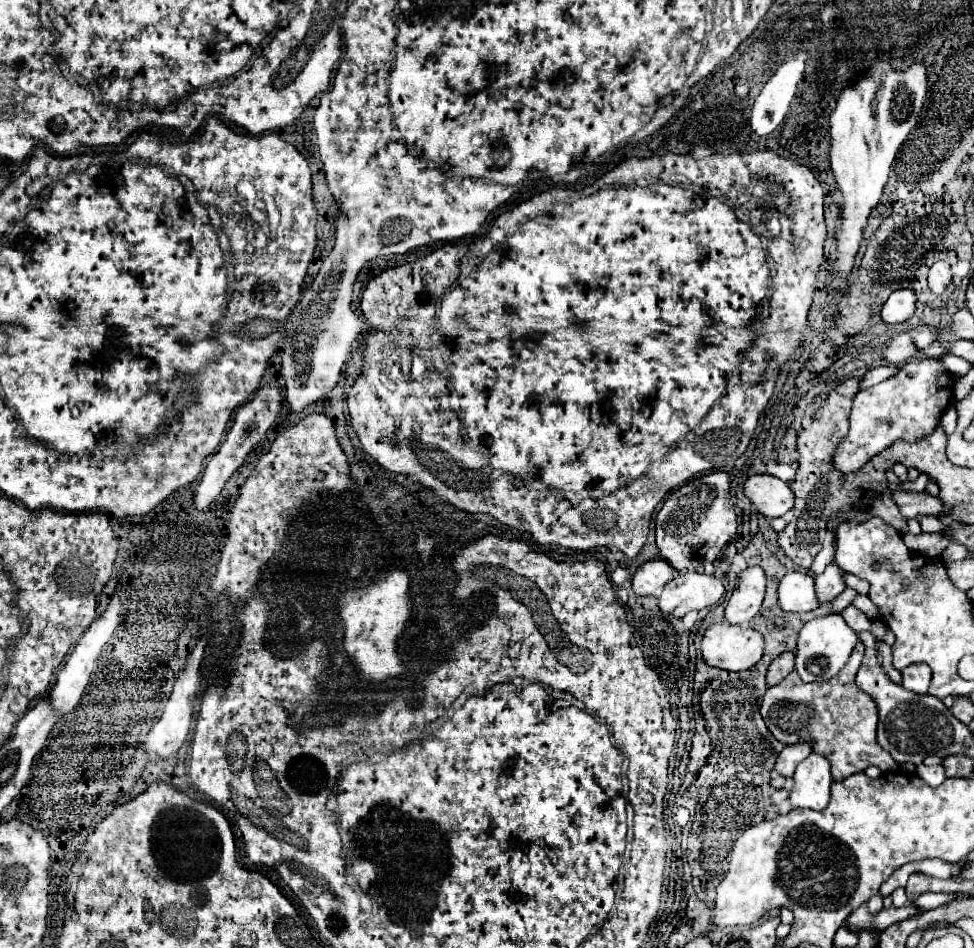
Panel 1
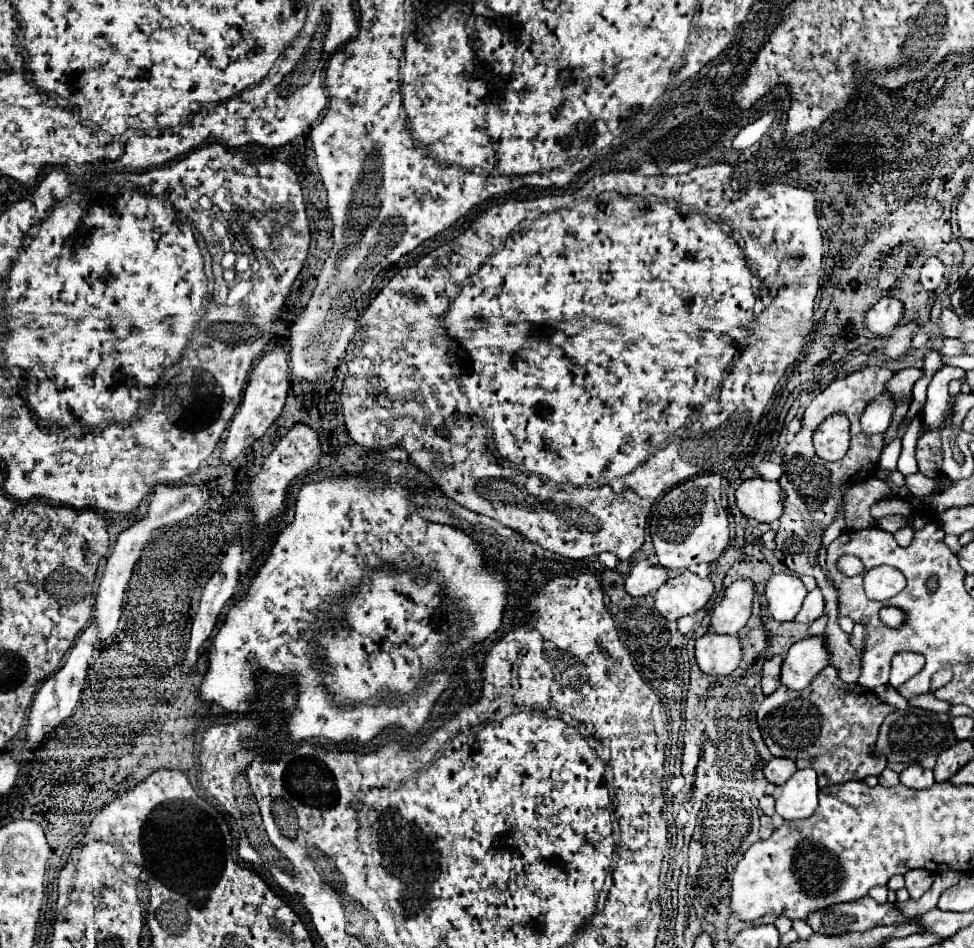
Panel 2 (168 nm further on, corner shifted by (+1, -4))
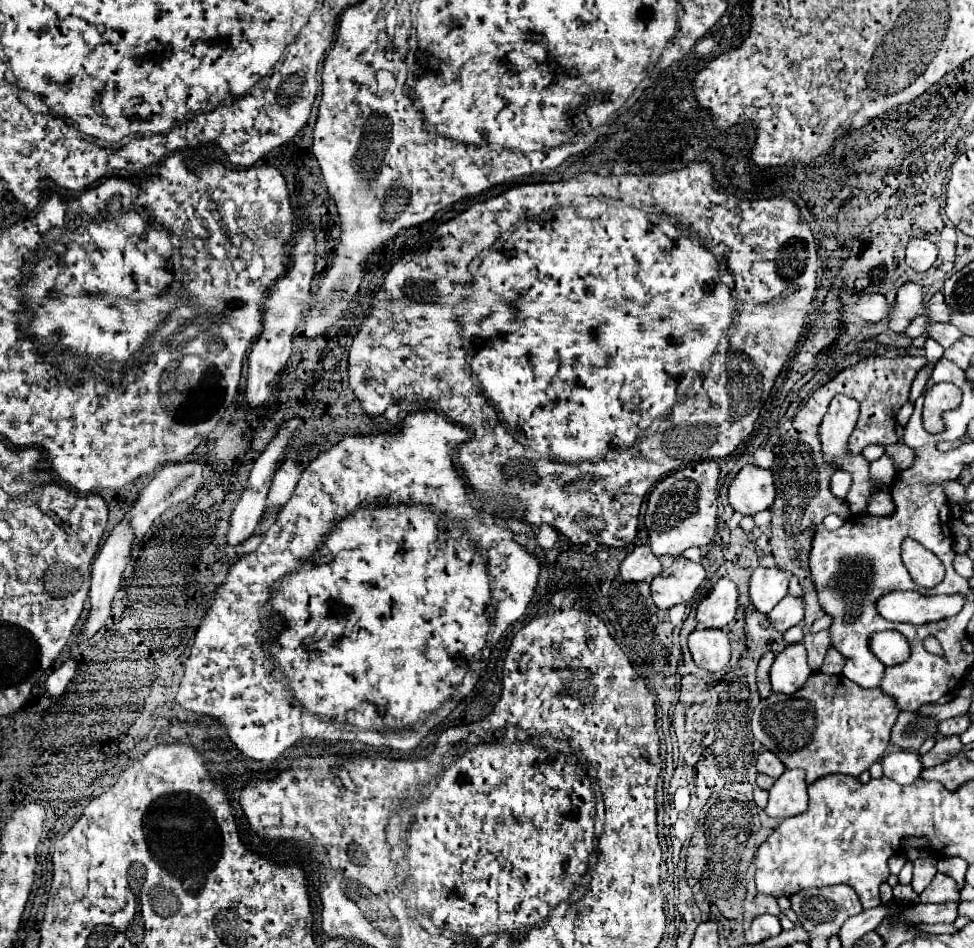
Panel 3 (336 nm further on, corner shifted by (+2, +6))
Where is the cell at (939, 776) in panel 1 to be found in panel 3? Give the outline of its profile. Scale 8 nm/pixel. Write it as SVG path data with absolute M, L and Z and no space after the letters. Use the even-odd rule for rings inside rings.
M895 751L887 753L881 761L883 765L883 775L893 779L899 785L909 785L913 783L919 773L921 773L921 761L919 755L913 751Z

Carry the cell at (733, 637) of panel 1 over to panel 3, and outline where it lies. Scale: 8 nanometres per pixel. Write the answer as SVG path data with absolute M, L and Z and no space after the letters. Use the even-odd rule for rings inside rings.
M695 629L689 635L689 651L693 661L705 671L721 671L731 657L727 633L721 629Z

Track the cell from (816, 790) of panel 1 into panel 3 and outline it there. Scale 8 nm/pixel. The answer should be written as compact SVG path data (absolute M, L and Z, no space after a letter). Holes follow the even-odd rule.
M787 769L769 789L769 803L765 813L773 819L787 819L801 815L807 809L807 783L801 769Z

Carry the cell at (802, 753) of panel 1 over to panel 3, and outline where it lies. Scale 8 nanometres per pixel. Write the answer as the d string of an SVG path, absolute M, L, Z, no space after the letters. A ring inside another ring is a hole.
M763 751L759 757L757 757L757 771L763 773L763 775L769 775L773 779L781 777L781 773L785 771L783 763L771 753L771 751Z

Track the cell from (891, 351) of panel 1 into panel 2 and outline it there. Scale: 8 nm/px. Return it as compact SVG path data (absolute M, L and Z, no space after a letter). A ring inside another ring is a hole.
M908 323L908 325L900 325L894 329L894 333L886 339L886 347L884 353L890 359L900 359L902 355L906 355L910 351L910 343L912 343L912 335L914 331L918 331L916 323Z

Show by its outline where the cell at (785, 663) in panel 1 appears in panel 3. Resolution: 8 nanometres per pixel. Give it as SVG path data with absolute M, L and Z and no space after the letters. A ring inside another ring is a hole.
M765 653L765 655L761 657L761 661L759 661L759 667L757 667L757 687L759 687L759 695L761 695L761 699L771 695L769 669L771 669L773 659L775 659L775 653Z

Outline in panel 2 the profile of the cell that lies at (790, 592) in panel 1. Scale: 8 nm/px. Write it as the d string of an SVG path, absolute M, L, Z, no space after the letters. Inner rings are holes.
M772 575L766 585L768 613L776 621L794 621L798 615L798 607L802 607L802 599L806 597L804 583L794 575Z

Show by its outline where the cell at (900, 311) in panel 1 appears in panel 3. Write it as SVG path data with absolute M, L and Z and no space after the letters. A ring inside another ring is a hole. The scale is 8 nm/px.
M865 293L859 297L859 301L855 303L855 313L869 321L869 323L877 323L883 317L889 315L889 303L885 301L885 297L881 293Z

